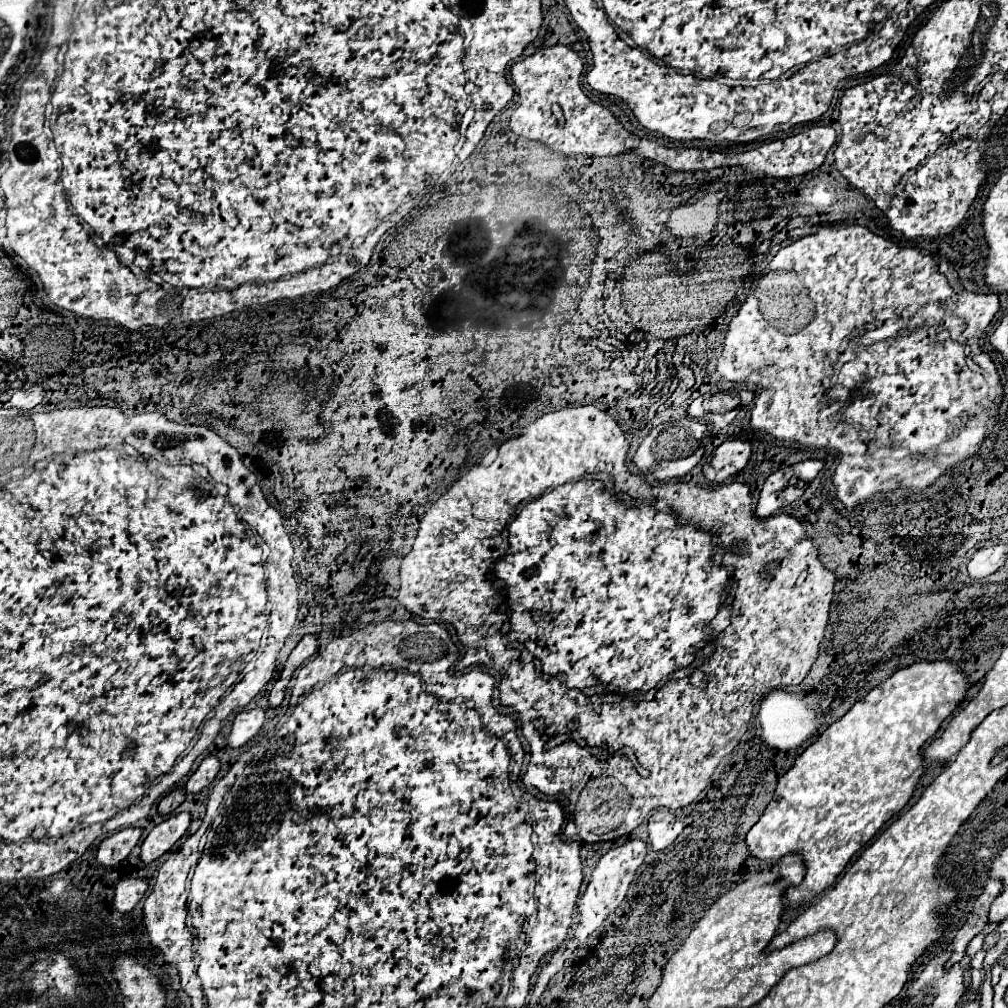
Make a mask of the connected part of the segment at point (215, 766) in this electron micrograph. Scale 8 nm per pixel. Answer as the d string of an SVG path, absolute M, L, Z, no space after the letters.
M209 755L207 759L203 759L203 763L199 765L199 769L189 777L185 789L187 789L189 793L199 793L201 789L205 789L207 785L211 785L211 783L215 781L219 769L221 769L219 759L217 759L215 755Z

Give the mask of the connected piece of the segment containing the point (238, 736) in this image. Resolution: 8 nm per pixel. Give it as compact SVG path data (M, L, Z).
M249 709L249 711L241 711L235 721L233 721L233 729L229 735L229 747L243 747L245 743L249 743L261 729L265 721L265 711L263 709Z

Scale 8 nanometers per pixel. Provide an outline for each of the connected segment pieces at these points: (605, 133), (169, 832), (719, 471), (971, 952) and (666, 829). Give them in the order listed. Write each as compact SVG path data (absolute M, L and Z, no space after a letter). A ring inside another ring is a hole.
M545 47L539 49L535 55L515 63L511 67L513 83L519 89L519 107L513 111L509 123L511 131L525 139L535 139L549 145L553 151L573 155L583 153L589 157L605 157L605 155L619 155L625 151L625 143L629 139L629 131L613 117L613 113L593 103L579 85L579 77L583 73L583 63L579 55L565 47ZM553 103L559 103L559 109L551 109Z
M179 813L171 815L167 821L159 823L149 837L141 845L141 859L145 863L151 863L159 859L163 853L167 853L189 829L191 825L191 813Z
M731 439L721 443L713 457L703 465L703 473L709 481L725 481L727 477L741 471L751 459L751 443L741 439Z
M985 928L979 935L975 936L971 943L969 943L965 955L974 957L975 954L982 949L984 940L988 933L988 929Z
M667 809L655 811L649 819L649 843L655 851L669 847L681 831L683 831L683 823L675 817L671 821L671 811Z

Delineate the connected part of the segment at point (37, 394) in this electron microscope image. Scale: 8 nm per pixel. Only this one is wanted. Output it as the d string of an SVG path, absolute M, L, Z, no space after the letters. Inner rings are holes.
M33 385L31 389L19 389L17 393L13 393L11 397L11 407L21 409L21 411L31 411L35 405L39 405L45 397L45 391L41 385Z

